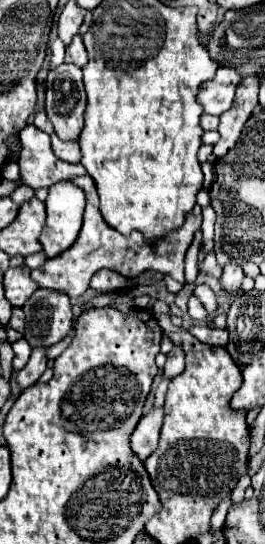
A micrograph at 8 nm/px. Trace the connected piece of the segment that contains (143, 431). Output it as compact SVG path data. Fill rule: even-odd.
M153 406L149 410L149 414L139 420L137 428L131 434L131 448L141 460L145 460L157 448L159 430L163 424L163 414L165 414L163 406Z

